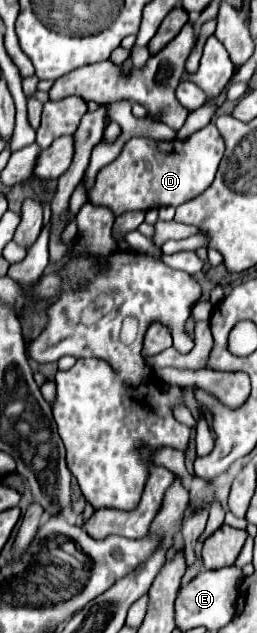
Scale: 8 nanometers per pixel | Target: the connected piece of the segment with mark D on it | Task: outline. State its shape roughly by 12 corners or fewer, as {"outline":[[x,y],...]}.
{"outline":[[215,124],[187,140],[133,136],[87,198],[115,216],[179,206],[215,178]]}

